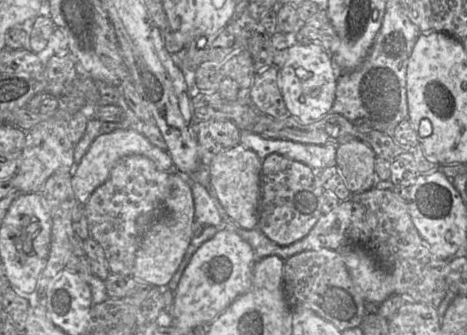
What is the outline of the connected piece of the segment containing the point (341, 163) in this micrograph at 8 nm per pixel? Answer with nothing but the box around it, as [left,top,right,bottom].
[335,139,380,193]

